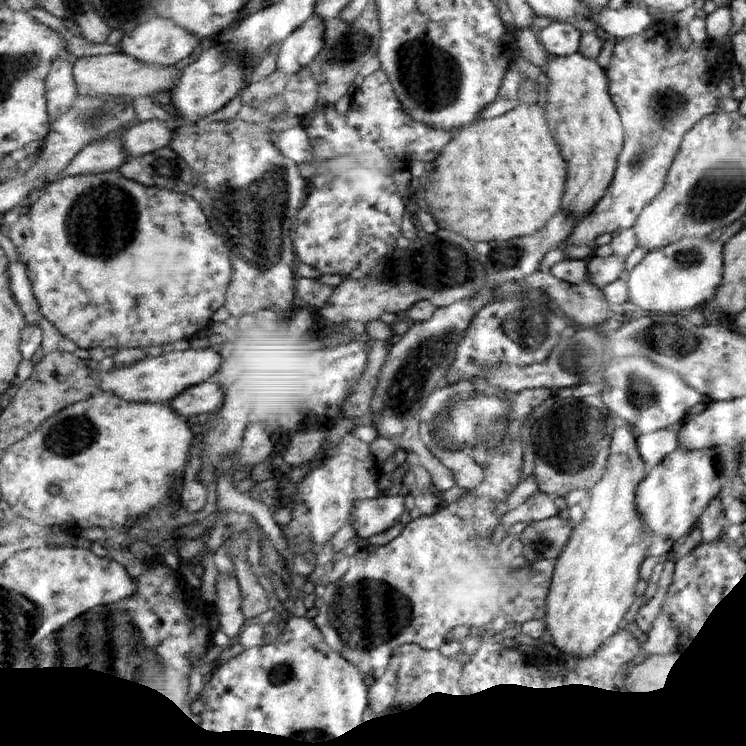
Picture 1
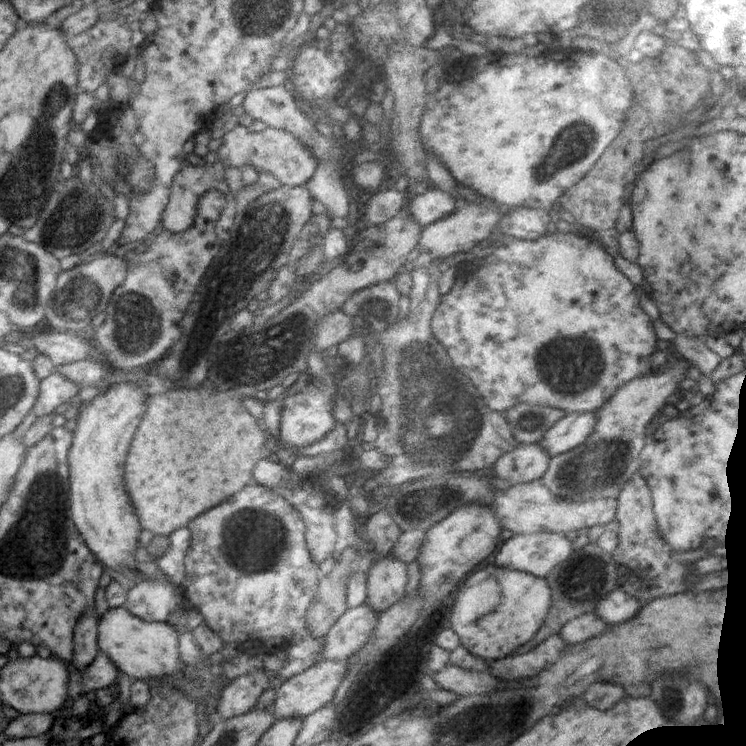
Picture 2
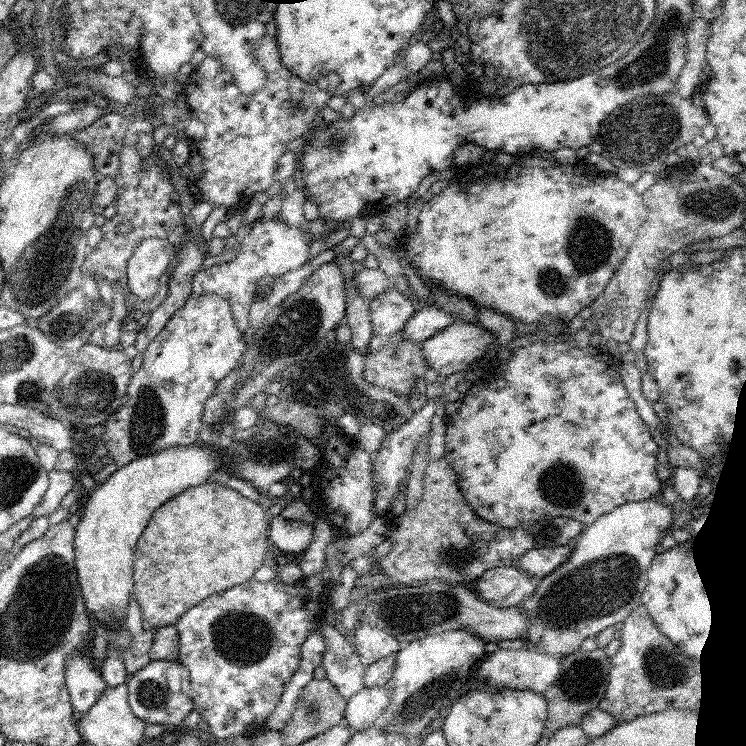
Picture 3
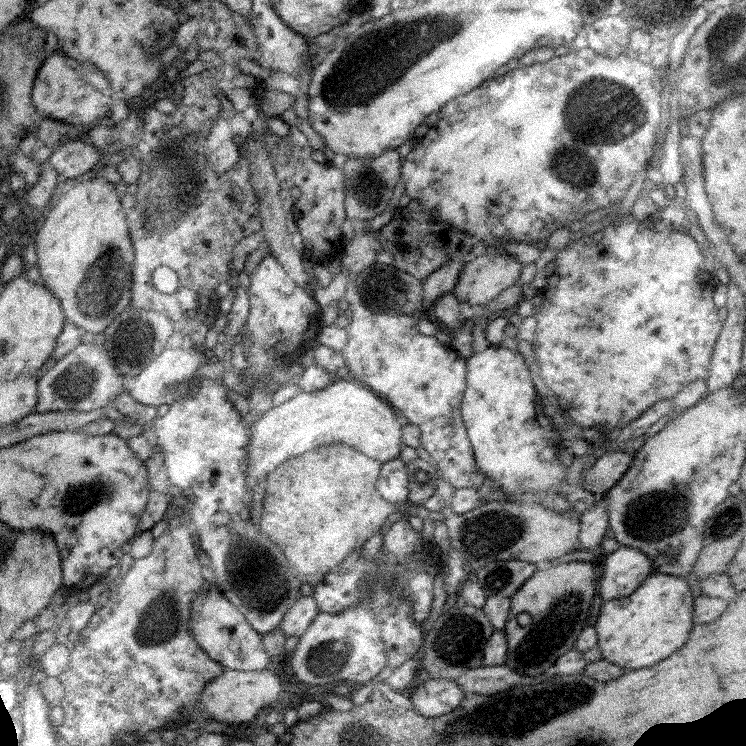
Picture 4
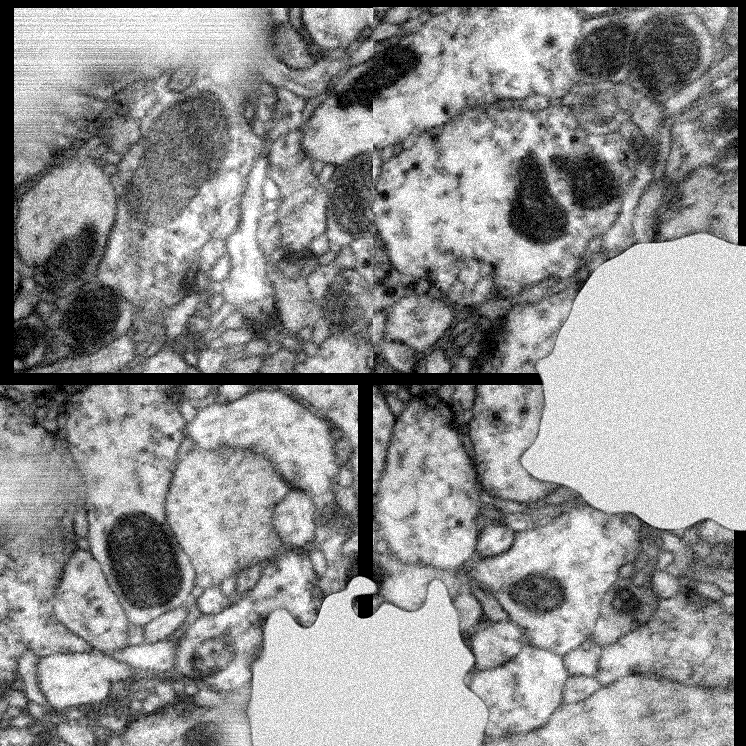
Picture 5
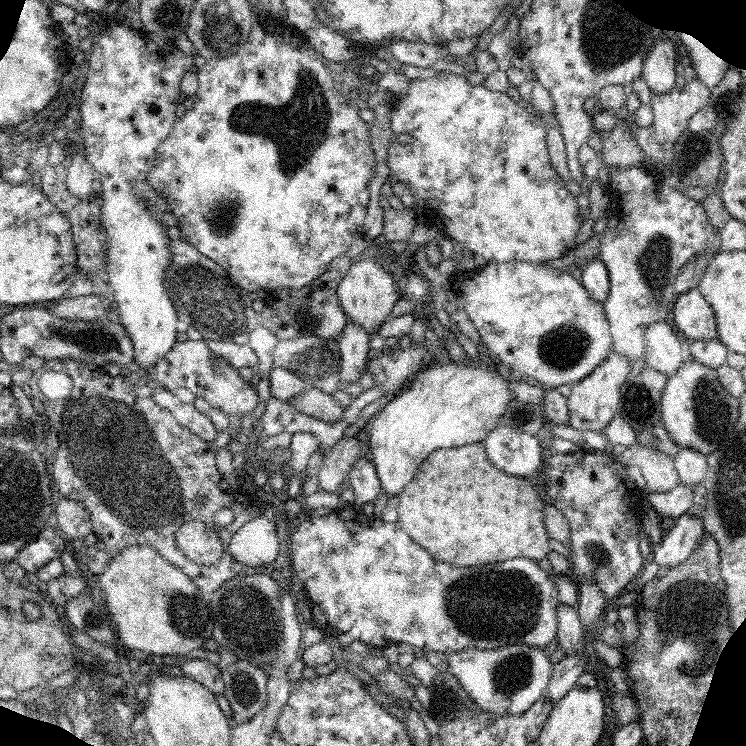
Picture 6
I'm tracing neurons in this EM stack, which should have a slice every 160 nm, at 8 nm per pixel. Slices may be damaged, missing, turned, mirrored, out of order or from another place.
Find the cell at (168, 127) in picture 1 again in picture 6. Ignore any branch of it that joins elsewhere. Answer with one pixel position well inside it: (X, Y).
(664, 354)

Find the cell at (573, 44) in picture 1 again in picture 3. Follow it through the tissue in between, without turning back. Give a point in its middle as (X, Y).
(162, 693)

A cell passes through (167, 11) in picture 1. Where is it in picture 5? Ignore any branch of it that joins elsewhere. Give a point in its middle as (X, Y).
(520, 696)

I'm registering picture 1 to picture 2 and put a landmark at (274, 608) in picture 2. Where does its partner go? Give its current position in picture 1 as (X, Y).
(430, 17)

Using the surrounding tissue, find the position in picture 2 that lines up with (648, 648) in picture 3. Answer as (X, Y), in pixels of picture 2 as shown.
(651, 528)

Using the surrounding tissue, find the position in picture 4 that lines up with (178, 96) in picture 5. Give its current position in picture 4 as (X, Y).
(171, 120)

